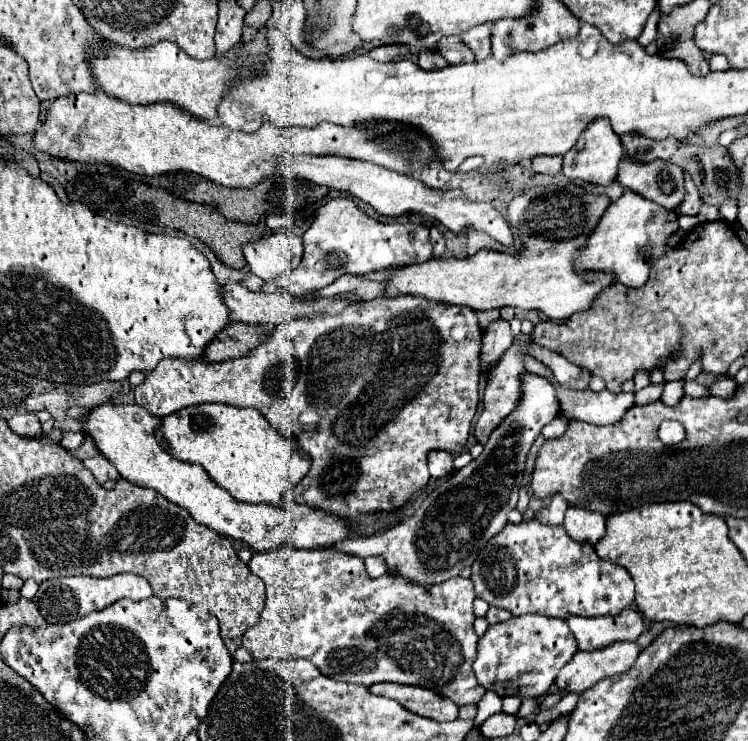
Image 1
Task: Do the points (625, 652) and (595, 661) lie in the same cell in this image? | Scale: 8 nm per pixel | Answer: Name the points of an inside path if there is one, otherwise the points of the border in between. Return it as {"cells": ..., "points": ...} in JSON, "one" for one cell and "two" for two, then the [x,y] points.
{"cells":"one","points":[[610,655]]}

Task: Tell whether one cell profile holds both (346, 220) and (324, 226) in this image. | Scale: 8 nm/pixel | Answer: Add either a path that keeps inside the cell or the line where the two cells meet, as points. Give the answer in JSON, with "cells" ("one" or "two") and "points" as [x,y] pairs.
{"cells":"one","points":[[336,224]]}

